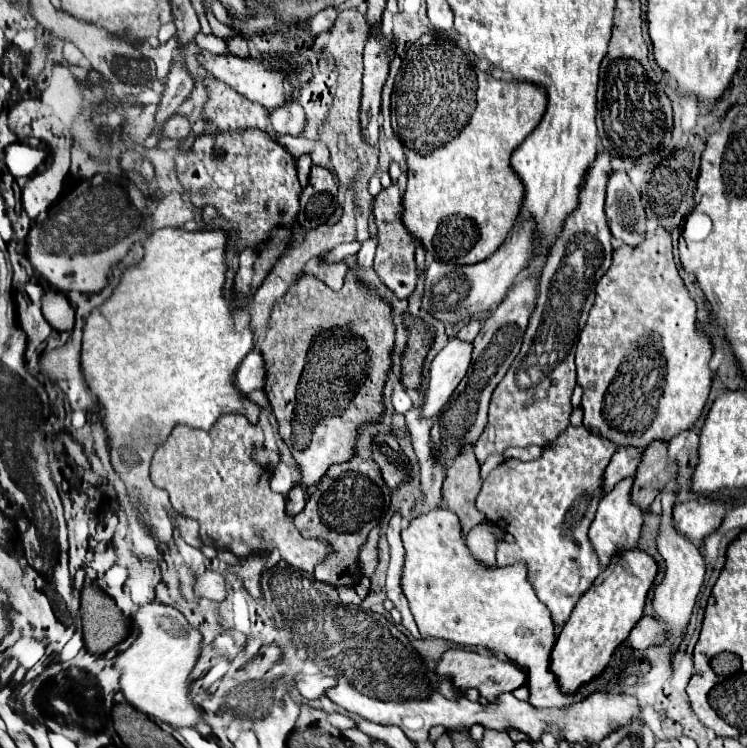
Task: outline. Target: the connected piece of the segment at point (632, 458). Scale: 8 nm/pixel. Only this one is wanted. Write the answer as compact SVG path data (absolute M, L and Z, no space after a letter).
M634 447L618 449L616 455L612 455L612 461L602 475L602 485L600 485L602 495L612 491L612 487L616 483L620 483L622 479L626 479L628 475L634 475L634 471L640 463L640 455L642 455L642 449L634 449Z

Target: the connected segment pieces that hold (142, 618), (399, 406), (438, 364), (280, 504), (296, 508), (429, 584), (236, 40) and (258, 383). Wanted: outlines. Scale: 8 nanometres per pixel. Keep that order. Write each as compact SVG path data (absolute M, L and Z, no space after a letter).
M156 601L140 605L130 619L134 641L114 659L114 669L120 671L120 691L124 699L138 711L144 711L144 715L168 725L192 727L200 723L202 713L188 697L188 687L192 685L188 675L200 655L200 633L186 623L178 609L162 607Z
M396 385L392 391L392 407L396 413L400 414L405 414L412 407L412 399L408 397L408 393L402 385Z
M450 339L450 343L430 363L430 379L422 403L422 415L434 417L448 403L460 379L466 375L472 355L472 343Z
M228 413L222 415L212 429L208 431L198 431L198 429L190 429L190 427L174 427L174 431L170 433L170 437L166 439L166 443L154 453L152 459L152 483L164 491L168 491L170 495L170 503L174 505L174 509L184 515L184 517L192 517L200 523L200 539L206 545L214 545L216 549L228 549L238 557L248 557L250 553L260 553L262 551L262 543L254 539L254 533L262 533L264 541L266 541L266 549L264 551L272 551L272 547L276 545L280 549L280 555L286 563L312 573L314 567L326 557L326 553L330 551L330 545L320 541L320 539L304 539L292 519L286 517L284 513L284 497L278 493L272 493L268 487L268 479L270 473L264 475L266 471L252 461L252 449L262 445L262 429L260 425L254 427L248 423L248 419L244 415L238 413Z
M292 487L290 493L286 495L286 511L288 511L288 517L294 517L296 513L300 513L304 505L306 505L306 491L302 487Z
M432 509L430 513L418 515L416 519L412 519L412 523L402 531L402 543L406 549L406 557L404 557L404 567L402 567L402 591L404 597L408 599L412 617L422 633L424 639L428 637L438 637L438 639L446 639L458 645L476 645L476 647L486 647L490 651L500 651L506 653L508 659L522 663L528 669L528 689L530 689L530 697L528 703L532 703L532 707L557 708L563 709L584 699L592 687L602 681L606 677L606 673L610 671L610 667L590 685L582 687L576 695L565 695L552 673L548 671L548 661L550 661L550 651L557 639L557 628L550 621L550 611L546 609L546 605L536 597L532 585L526 581L526 567L524 565L512 565L512 567L492 567L486 569L480 563L476 563L470 555L470 551L466 549L462 531L460 531L460 521L456 515L452 515L452 511L448 509Z
M228 37L228 39L226 39L226 45L228 45L228 53L230 53L230 55L242 57L242 59L252 57L252 55L250 55L250 49L248 49L246 37Z
M250 351L238 369L232 373L232 383L240 393L250 393L264 387L264 359L258 351Z

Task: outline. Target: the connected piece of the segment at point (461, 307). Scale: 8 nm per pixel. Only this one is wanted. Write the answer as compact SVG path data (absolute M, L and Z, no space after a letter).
M526 219L516 221L512 229L512 237L502 243L502 247L490 255L486 261L466 265L466 267L456 267L448 263L438 263L434 261L426 269L426 279L424 279L424 297L422 297L422 309L430 313L434 319L448 323L448 325L458 325L462 321L468 321L470 317L478 313L488 313L494 311L502 301L504 295L510 291L516 275L520 275L528 267L528 259L536 253L534 245L534 225Z

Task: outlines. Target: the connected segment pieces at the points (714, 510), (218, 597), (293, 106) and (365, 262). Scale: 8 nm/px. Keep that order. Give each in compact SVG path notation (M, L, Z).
M716 497L706 503L700 503L698 499L692 499L688 503L678 503L674 505L672 511L674 527L686 539L702 541L722 523L724 509L726 509L726 497Z
M204 571L194 577L194 595L212 599L212 601L222 601L226 597L226 585L224 577L216 571Z
M284 103L276 111L270 111L270 123L278 135L300 135L304 127L304 111L298 103Z
M376 237L368 239L362 243L358 255L356 255L356 265L362 267L364 271L372 267L372 259L374 259L374 251L376 251Z

